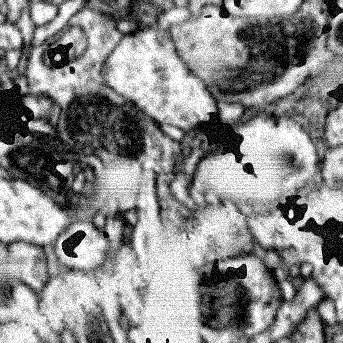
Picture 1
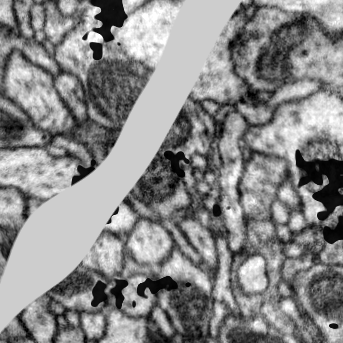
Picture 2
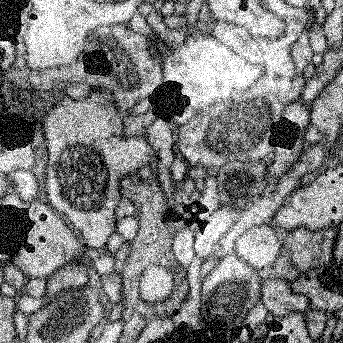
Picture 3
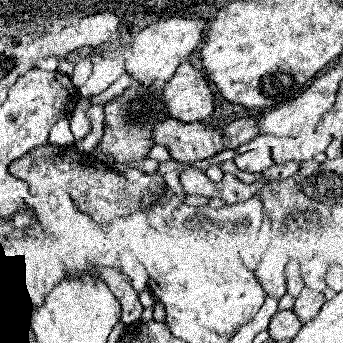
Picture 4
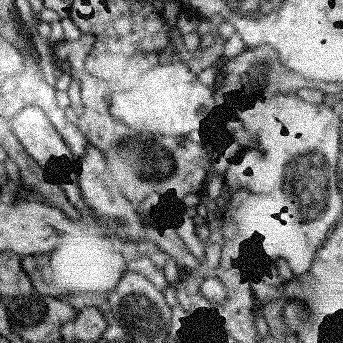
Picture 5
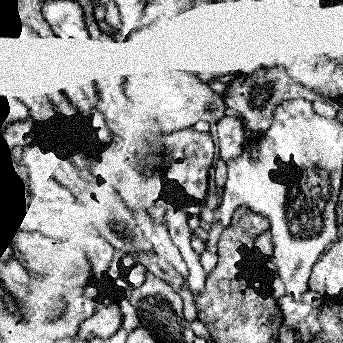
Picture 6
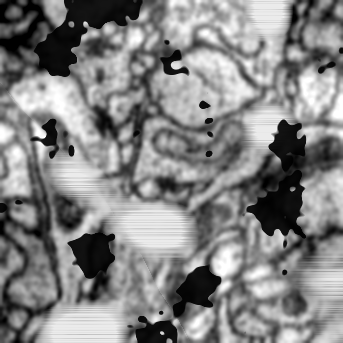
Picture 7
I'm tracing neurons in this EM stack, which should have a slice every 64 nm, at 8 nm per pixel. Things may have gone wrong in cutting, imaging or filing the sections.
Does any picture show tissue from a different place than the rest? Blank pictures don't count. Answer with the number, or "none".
4

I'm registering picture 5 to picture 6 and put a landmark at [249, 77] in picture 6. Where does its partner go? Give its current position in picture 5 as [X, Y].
[235, 65]

